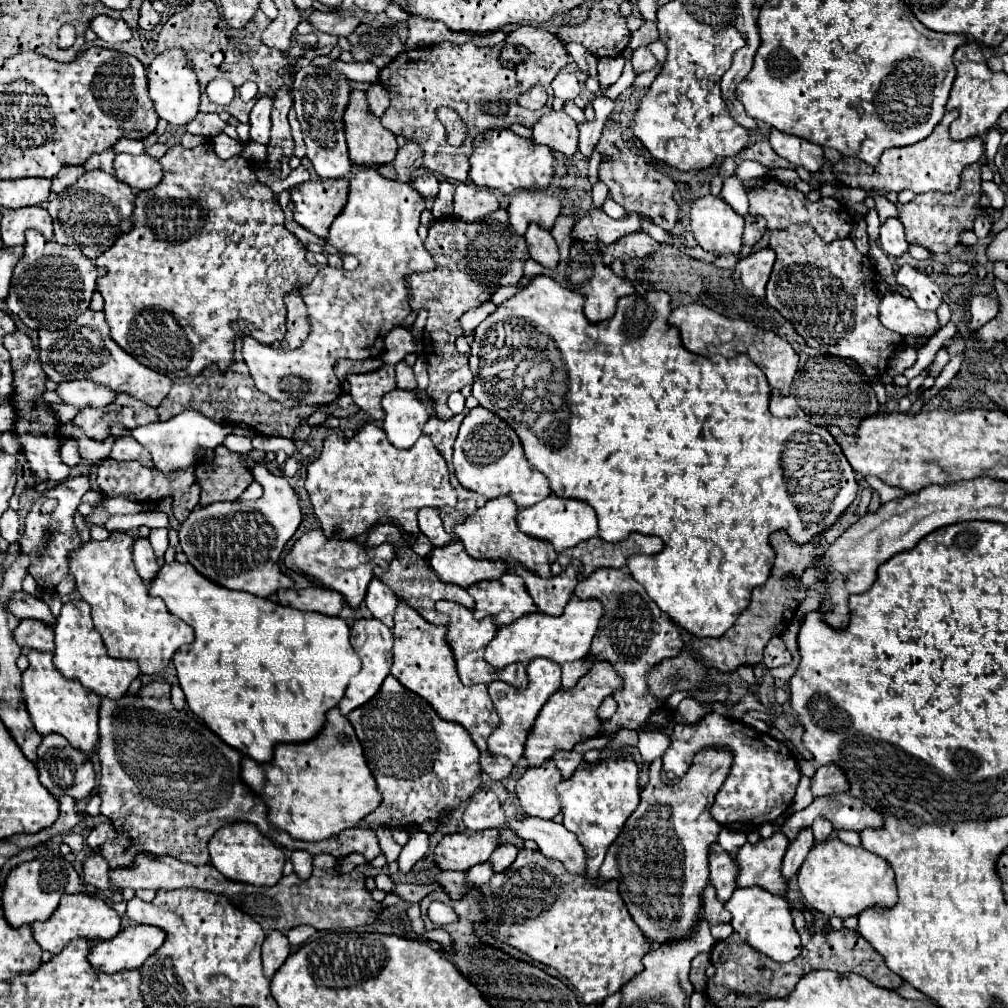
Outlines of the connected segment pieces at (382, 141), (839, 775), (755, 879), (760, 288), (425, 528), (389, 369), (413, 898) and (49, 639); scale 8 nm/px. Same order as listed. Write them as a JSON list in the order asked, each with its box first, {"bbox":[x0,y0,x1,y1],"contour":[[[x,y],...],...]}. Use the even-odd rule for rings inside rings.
[{"bbox":[345,91,397,167],"contour":[[[353,91],[351,101],[345,109],[345,135],[347,135],[347,145],[349,145],[349,159],[355,165],[365,165],[365,167],[375,167],[375,165],[385,165],[391,163],[397,155],[397,141],[391,131],[387,131],[381,121],[369,111],[369,103],[365,93]]]},{"bbox":[811,763,849,797],"contour":[[[833,763],[819,767],[811,779],[811,791],[815,797],[843,793],[847,789],[849,789],[849,781],[847,781],[845,773]]]},{"bbox":[735,831,789,895],"contour":[[[779,831],[769,839],[751,845],[745,843],[735,861],[739,863],[737,887],[761,887],[775,895],[787,893],[787,881],[781,877],[781,861],[789,847],[789,839]]]},{"bbox":[735,247,775,297],"contour":[[[769,247],[759,249],[759,251],[739,259],[735,271],[739,273],[743,287],[751,295],[757,295],[757,297],[765,295],[765,285],[767,285],[769,273],[773,269],[773,261],[775,261],[775,253]]]},{"bbox":[419,509,451,547],"contour":[[[419,509],[419,529],[433,543],[433,547],[447,545],[451,535],[443,529],[443,519],[439,509]]]},{"bbox":[349,365,395,419],"contour":[[[383,365],[379,371],[363,373],[363,375],[349,375],[349,391],[353,401],[369,413],[373,419],[383,419],[381,397],[395,389],[395,367]]]},{"bbox":[391,883,437,903],"contour":[[[397,883],[391,893],[395,893],[397,897],[409,901],[409,903],[419,903],[427,893],[435,891],[437,885],[429,885],[429,887],[417,887],[417,885],[409,885],[409,883]]]},{"bbox":[13,619,53,653],"contour":[[[23,619],[17,629],[13,631],[13,639],[21,649],[35,649],[35,651],[49,651],[53,653],[53,629],[35,619]]]}]

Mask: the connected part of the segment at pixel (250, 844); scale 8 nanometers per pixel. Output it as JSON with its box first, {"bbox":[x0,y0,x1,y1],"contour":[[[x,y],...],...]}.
{"bbox":[209,823,283,887],"contour":[[[231,823],[221,827],[209,841],[209,855],[213,867],[231,881],[271,887],[283,877],[283,851],[271,839],[261,835],[261,831],[253,823]]]}

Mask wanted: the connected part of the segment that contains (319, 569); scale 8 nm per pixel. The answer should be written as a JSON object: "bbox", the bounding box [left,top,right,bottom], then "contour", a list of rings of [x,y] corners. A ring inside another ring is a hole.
{"bbox":[283,529,394,609],"contour":[[[313,529],[313,531],[303,533],[295,541],[293,549],[285,555],[283,563],[287,569],[305,573],[307,577],[313,577],[315,581],[319,581],[323,587],[341,593],[351,609],[359,609],[359,605],[367,593],[367,585],[373,579],[373,567],[378,565],[387,571],[394,557],[394,547],[388,543],[376,547],[375,551],[375,549],[367,549],[365,545],[359,545],[355,541],[345,541],[345,539],[337,539],[337,537],[329,539],[323,535],[321,529]]]}

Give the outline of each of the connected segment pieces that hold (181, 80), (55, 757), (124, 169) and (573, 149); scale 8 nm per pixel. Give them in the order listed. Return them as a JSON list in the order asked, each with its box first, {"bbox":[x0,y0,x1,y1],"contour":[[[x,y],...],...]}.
[{"bbox":[147,49,199,125],"contour":[[[169,49],[159,53],[147,67],[149,77],[149,97],[155,101],[155,111],[159,117],[173,125],[187,125],[199,113],[199,83],[183,49]]]},{"bbox":[37,733,95,799],"contour":[[[57,733],[43,737],[43,743],[37,747],[37,771],[39,771],[39,781],[41,785],[53,795],[69,795],[73,799],[87,799],[95,787],[95,771],[89,761],[81,751],[73,749],[69,741]]]},{"bbox":[115,153,163,191],"contour":[[[121,153],[115,157],[115,175],[129,187],[143,191],[159,185],[159,181],[163,179],[163,169],[161,163],[147,153],[137,157]]]},{"bbox":[533,111,577,157],"contour":[[[549,111],[533,127],[533,141],[571,157],[577,153],[577,123],[563,111]]]}]

